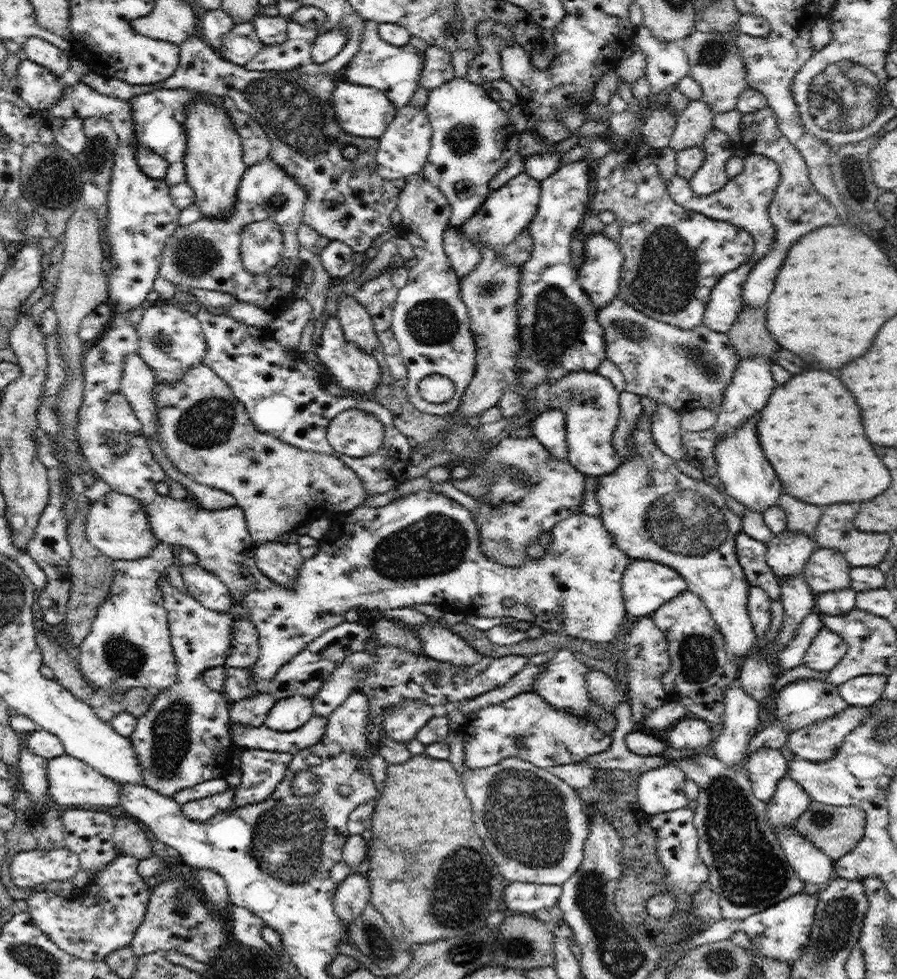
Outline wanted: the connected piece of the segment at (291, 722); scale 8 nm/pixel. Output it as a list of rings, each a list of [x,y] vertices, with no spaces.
[[[294,694],[292,697],[280,699],[268,712],[265,725],[278,732],[299,729],[312,718],[312,698]]]

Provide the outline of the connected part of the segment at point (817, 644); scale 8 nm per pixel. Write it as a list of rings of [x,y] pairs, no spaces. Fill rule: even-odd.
[[[822,627],[806,651],[804,663],[818,672],[830,672],[848,652],[848,644],[832,630]]]

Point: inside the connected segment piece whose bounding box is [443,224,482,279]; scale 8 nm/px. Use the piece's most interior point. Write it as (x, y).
(464, 255)

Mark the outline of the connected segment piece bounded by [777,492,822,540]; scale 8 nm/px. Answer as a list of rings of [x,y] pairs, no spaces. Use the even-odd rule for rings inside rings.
[[[782,492],[778,498],[777,506],[784,510],[787,518],[787,529],[789,531],[802,531],[816,540],[816,524],[820,518],[820,508],[800,502],[798,498]]]

